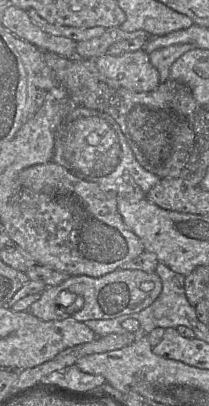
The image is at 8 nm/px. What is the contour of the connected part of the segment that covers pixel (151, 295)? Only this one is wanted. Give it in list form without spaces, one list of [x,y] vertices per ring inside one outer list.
[[[116,269],[101,277],[77,275],[69,277],[57,286],[47,287],[40,298],[30,305],[29,312],[43,321],[72,318],[85,323],[93,319],[114,319],[122,315],[142,311],[157,299],[161,291],[162,282],[156,272]]]

